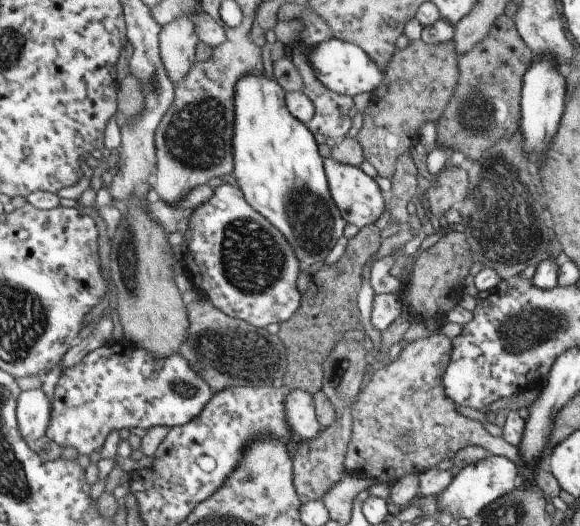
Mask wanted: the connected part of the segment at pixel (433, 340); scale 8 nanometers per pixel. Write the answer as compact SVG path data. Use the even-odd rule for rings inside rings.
M440 330L428 337L420 338L408 343L393 362L379 368L379 370L372 375L372 378L364 386L363 390L359 393L357 400L353 404L354 435L352 436L352 441L348 446L348 453L346 453L346 469L348 469L349 473L356 476L366 477L366 479L372 478L376 480L377 483L384 483L390 486L394 481L398 481L400 477L404 477L404 475L412 475L412 473L422 474L424 471L428 471L436 467L440 461L452 460L459 452L462 452L463 449L468 446L484 447L484 449L489 451L492 456L509 457L514 461L514 463L516 463L519 469L522 469L522 467L528 467L528 465L526 465L526 461L524 461L524 457L522 457L522 453L520 453L520 449L513 446L511 443L508 443L508 441L503 437L492 437L492 435L486 431L486 427L484 427L482 422L464 417L464 415L458 411L456 403L450 400L450 398L448 399L446 391L444 391L444 383L442 383L442 379L444 379L446 367L450 365L450 353L452 353L452 341L451 339L448 339L448 337L444 336L444 333Z

